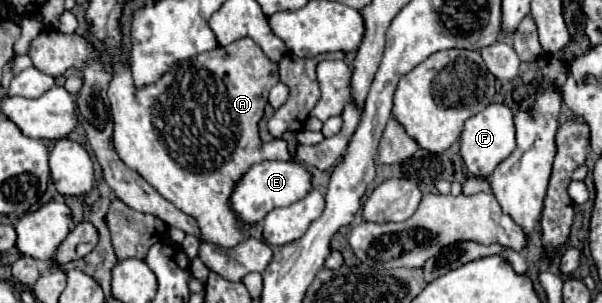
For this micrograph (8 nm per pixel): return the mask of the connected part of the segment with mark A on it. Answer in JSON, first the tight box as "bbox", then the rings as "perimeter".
{"bbox":[108,39,290,259],"perimeter":[[[238,39],[226,47],[218,47],[214,51],[208,51],[208,53],[200,53],[194,57],[194,61],[182,61],[178,63],[178,77],[162,77],[156,85],[150,85],[150,87],[144,87],[142,91],[136,91],[134,89],[134,83],[132,83],[132,75],[130,71],[116,61],[114,65],[114,75],[112,75],[112,81],[110,81],[110,89],[108,89],[108,95],[110,95],[110,103],[112,103],[112,117],[114,117],[114,147],[120,155],[120,159],[134,171],[138,171],[164,199],[168,199],[170,203],[174,203],[182,213],[188,213],[196,219],[198,227],[200,227],[200,235],[186,235],[184,241],[182,241],[182,251],[194,259],[198,255],[198,249],[200,249],[200,243],[202,241],[208,241],[208,243],[214,243],[214,245],[220,245],[220,247],[236,247],[238,243],[244,243],[246,241],[246,233],[240,225],[240,221],[236,219],[234,211],[230,209],[228,205],[228,197],[236,185],[236,181],[254,165],[254,163],[262,163],[266,159],[278,159],[278,161],[288,161],[290,155],[288,155],[287,143],[283,139],[273,139],[270,142],[260,141],[260,135],[258,135],[258,121],[262,119],[264,115],[264,107],[268,103],[268,91],[278,83],[278,65],[276,63],[270,63],[270,59],[266,59],[264,51],[252,41],[252,39]]]}

